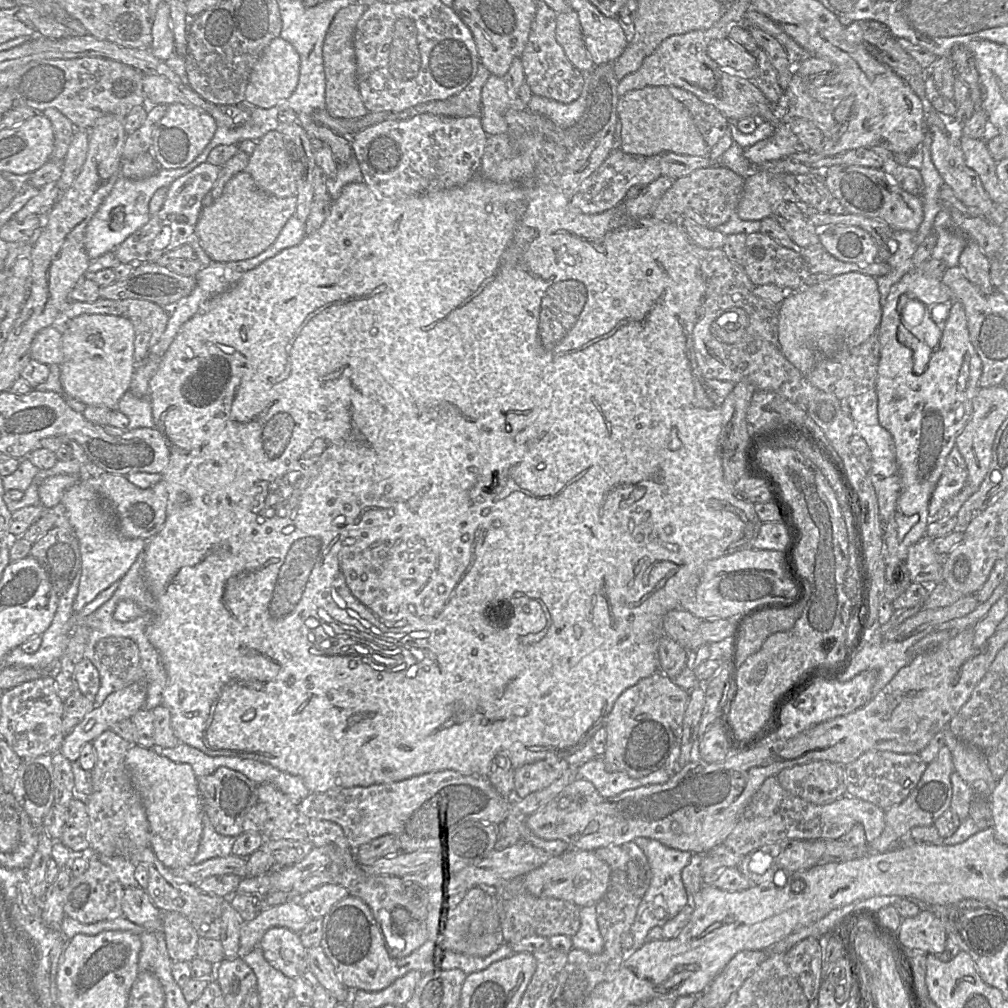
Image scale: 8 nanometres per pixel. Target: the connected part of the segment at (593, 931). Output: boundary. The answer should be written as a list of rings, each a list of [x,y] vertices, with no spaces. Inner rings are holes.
[[[595,906],[581,907],[579,916],[579,930],[571,937],[573,948],[590,954],[600,954],[604,941],[598,928]]]

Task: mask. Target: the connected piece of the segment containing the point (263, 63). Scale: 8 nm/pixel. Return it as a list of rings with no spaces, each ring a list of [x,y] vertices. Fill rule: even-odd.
[[[281,37],[264,49],[249,77],[245,90],[245,106],[269,109],[288,99],[295,91],[300,74],[300,58],[295,48]]]

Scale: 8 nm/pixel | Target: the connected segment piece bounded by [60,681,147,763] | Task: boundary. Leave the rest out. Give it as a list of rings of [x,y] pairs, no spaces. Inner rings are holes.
[[[145,681],[135,682],[108,695],[101,705],[95,706],[70,733],[66,734],[61,745],[61,754],[71,763],[78,760],[86,743],[93,742],[115,723],[130,719],[143,709],[146,695]]]

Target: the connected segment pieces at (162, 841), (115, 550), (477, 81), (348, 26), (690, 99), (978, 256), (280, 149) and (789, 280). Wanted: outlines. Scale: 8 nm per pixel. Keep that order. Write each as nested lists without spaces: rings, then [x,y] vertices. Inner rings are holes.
[[[137,744],[128,749],[125,765],[145,808],[150,828],[150,848],[169,869],[191,864],[200,844],[204,813],[192,767],[173,762],[153,749]]]
[[[78,482],[63,493],[60,503],[79,542],[81,575],[73,610],[79,614],[86,604],[94,600],[103,590],[120,581],[136,561],[147,541],[128,539],[117,528],[116,517],[111,508],[93,490]]]
[[[479,63],[475,77],[458,94],[445,100],[426,102],[401,112],[392,112],[389,120],[409,119],[423,113],[447,117],[478,116],[482,109],[482,88],[490,76],[489,70]]]
[[[362,4],[350,5],[335,15],[323,44],[323,64],[326,77],[325,103],[326,110],[336,118],[356,119],[368,113],[360,96],[357,75],[356,57],[354,54],[354,31],[366,7]]]
[[[676,86],[667,87],[670,94],[689,110],[696,127],[709,148],[714,147],[729,129],[729,121],[719,110],[696,95]]]
[[[970,237],[959,257],[958,266],[982,294],[990,295],[995,291],[990,279],[990,259]]]
[[[277,129],[258,140],[244,171],[268,194],[279,198],[297,196],[290,149]]]
[[[760,232],[747,234],[744,270],[755,286],[774,284],[799,290],[806,286],[810,272],[801,253],[786,248]]]

